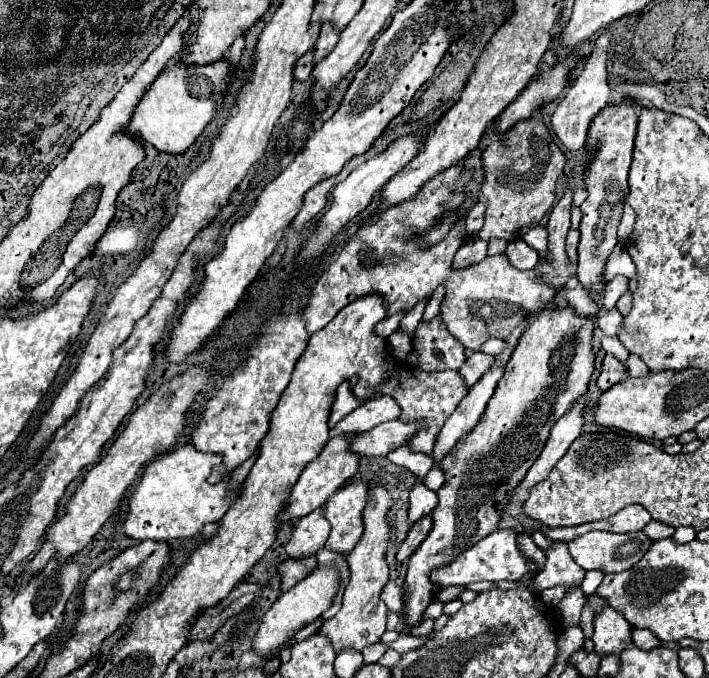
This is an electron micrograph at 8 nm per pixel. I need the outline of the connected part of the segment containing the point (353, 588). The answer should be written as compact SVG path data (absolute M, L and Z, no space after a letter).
M371 483L369 487L371 487L371 501L365 507L365 533L357 543L357 547L347 555L351 581L343 593L343 607L335 617L327 619L317 631L317 635L325 635L331 641L337 653L343 649L361 651L363 647L377 643L385 633L385 623L387 623L387 605L381 601L381 591L383 585L389 581L389 569L385 563L389 525L385 513L393 505L393 499L383 487L377 487L375 483Z

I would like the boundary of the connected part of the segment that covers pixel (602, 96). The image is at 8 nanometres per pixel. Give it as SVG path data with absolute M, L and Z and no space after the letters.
M603 33L603 35L597 39L595 49L593 49L591 57L589 57L587 63L585 63L585 69L583 69L581 75L577 77L575 85L567 89L563 101L557 105L555 113L551 115L553 131L555 131L555 135L561 139L561 143L563 143L569 151L577 151L579 147L585 145L585 141L587 141L587 131L589 131L591 121L593 121L595 115L607 105L607 99L609 99L609 93L611 93L611 87L609 87L609 83L607 83L607 71L605 71L605 59L607 59L609 41L611 41L611 35L609 35L609 33Z

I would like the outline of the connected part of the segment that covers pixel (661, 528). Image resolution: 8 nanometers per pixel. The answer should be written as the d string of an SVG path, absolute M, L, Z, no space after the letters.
M651 519L647 525L645 525L645 535L649 535L651 537L651 541L659 541L659 539L667 539L667 537L671 537L673 533L675 533L675 529L673 527L669 527L669 525L663 525L663 523L659 523L659 521L655 521L655 519Z

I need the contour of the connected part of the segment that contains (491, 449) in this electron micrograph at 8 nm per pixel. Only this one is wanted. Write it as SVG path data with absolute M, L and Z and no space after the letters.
M571 307L547 309L543 317L531 321L505 365L505 373L487 403L483 419L443 461L445 483L437 491L439 507L431 513L433 529L409 557L405 579L407 635L413 627L423 623L425 609L441 589L431 581L431 571L451 563L497 529L503 507L509 503L513 489L521 483L527 469L541 455L551 427L565 415L571 403L587 391L595 361L591 335L591 319L575 315Z

